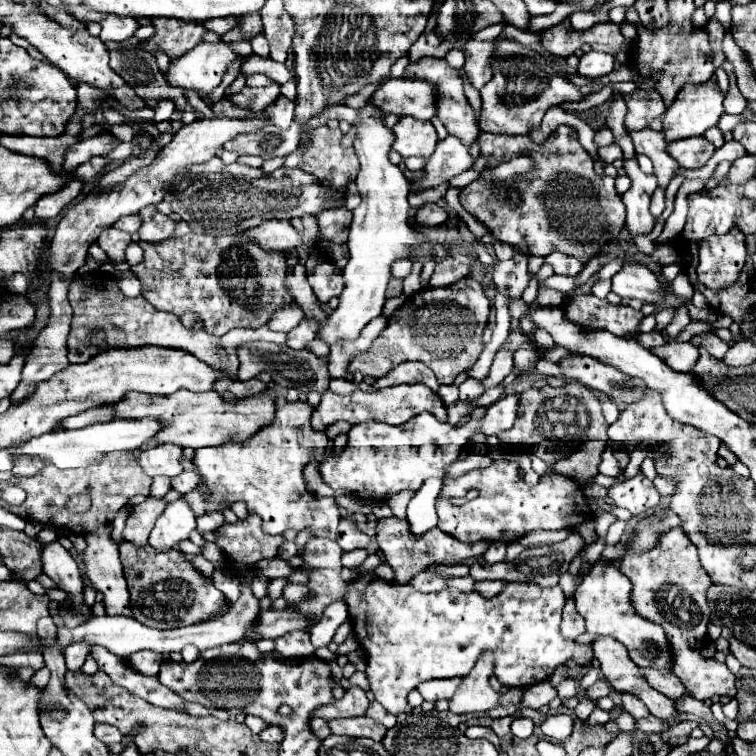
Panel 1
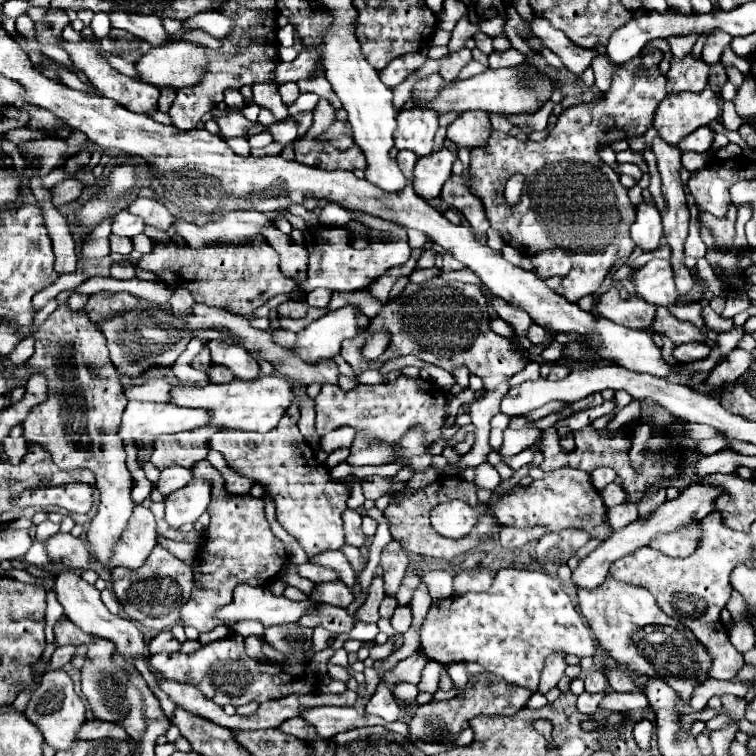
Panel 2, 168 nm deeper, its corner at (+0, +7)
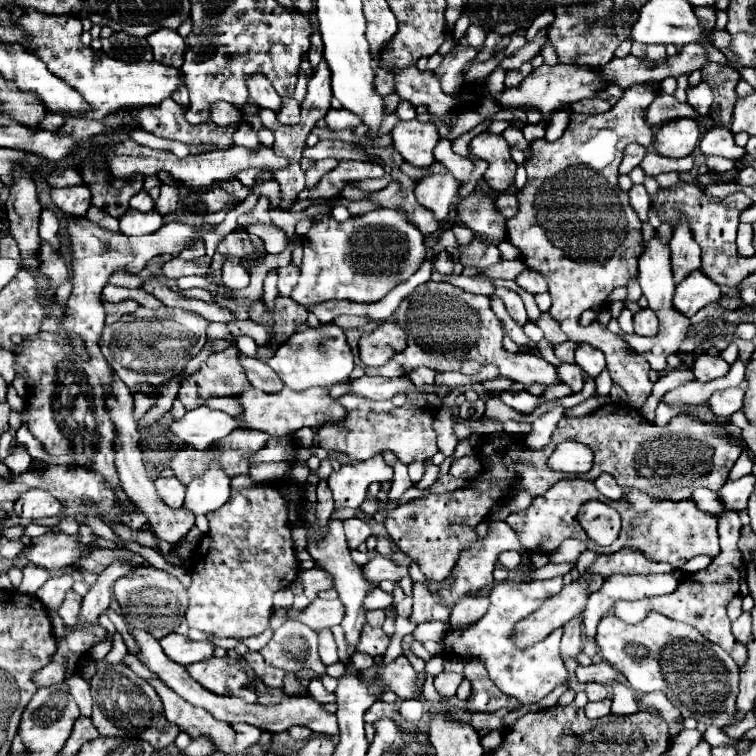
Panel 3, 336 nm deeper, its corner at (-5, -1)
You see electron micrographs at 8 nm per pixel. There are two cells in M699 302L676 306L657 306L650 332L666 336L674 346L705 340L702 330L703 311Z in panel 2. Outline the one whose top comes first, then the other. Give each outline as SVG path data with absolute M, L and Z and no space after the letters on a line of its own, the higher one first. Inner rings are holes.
M695 302L694 304L667 306L666 308L668 308L668 310L670 310L678 320L682 320L682 322L689 321L696 327L702 329L702 307L703 306L701 306L699 302Z
M663 306L656 307L654 323L650 332L666 336L674 343L674 346L705 340L704 330L689 321L678 320L668 308Z

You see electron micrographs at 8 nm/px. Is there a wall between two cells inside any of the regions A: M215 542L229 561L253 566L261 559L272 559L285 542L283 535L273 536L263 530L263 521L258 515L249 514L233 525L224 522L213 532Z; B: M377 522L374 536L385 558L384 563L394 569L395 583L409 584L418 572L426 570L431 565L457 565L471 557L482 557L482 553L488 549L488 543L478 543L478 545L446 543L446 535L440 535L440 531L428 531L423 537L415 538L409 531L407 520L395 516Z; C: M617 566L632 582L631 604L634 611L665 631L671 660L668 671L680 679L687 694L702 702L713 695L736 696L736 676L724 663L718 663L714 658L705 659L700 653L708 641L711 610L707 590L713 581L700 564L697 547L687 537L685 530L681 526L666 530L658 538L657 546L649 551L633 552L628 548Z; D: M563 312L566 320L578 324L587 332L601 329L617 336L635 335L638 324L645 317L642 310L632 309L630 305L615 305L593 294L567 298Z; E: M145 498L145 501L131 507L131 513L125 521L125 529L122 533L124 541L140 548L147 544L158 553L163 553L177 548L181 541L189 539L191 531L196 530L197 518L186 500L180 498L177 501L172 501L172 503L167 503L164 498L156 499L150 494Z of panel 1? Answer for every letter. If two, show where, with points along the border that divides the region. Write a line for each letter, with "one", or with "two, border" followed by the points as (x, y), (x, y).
A: one
B: one
C: one
D: one
E: two, border (169, 503), (154, 521), (154, 525), (147, 538), (147, 543)

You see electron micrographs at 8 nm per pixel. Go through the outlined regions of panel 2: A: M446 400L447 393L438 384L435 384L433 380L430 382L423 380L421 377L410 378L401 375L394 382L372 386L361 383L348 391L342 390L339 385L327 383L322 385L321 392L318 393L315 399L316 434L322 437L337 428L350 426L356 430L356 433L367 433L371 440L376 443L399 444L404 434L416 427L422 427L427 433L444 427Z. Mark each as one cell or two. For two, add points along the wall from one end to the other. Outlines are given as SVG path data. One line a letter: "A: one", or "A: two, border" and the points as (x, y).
A: one

